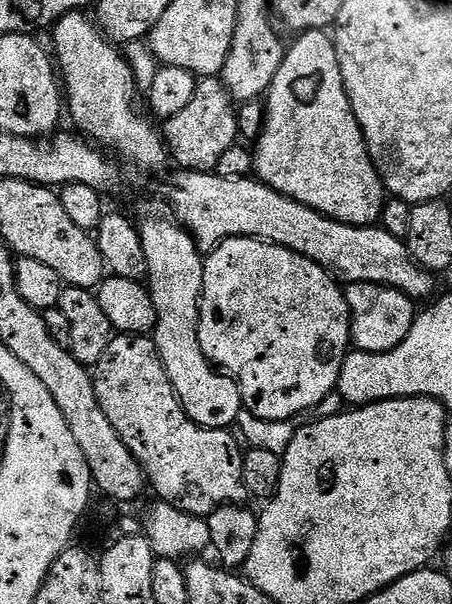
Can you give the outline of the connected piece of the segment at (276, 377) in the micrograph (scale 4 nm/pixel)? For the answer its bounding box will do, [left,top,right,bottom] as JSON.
[199,237,351,421]

